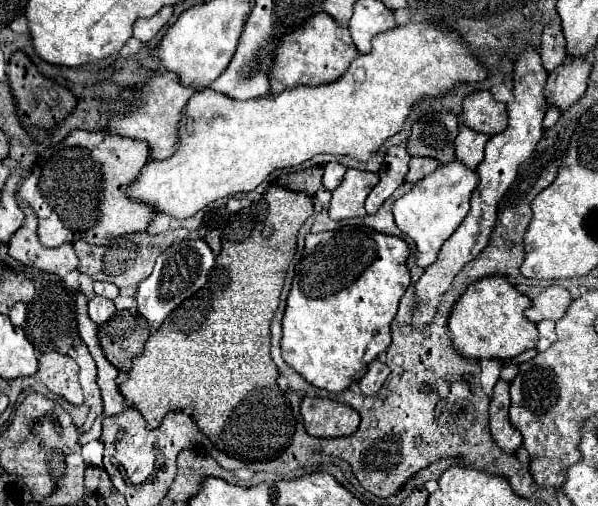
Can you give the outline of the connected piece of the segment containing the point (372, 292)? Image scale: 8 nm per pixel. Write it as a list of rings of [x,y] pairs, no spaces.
[[[337,228],[331,232],[319,232],[319,234],[307,234],[305,238],[305,250],[303,250],[303,258],[295,268],[295,278],[293,278],[293,286],[287,298],[287,310],[283,316],[283,340],[281,340],[281,350],[283,350],[283,360],[297,370],[307,382],[311,382],[317,388],[325,388],[329,392],[343,392],[347,390],[353,382],[359,382],[365,372],[369,362],[373,362],[381,352],[385,352],[391,344],[391,320],[397,314],[397,304],[399,298],[405,294],[405,288],[409,286],[409,268],[407,268],[407,258],[409,258],[409,246],[405,240],[397,238],[397,236],[385,236],[385,234],[375,234],[375,230],[367,230],[367,228]]]

